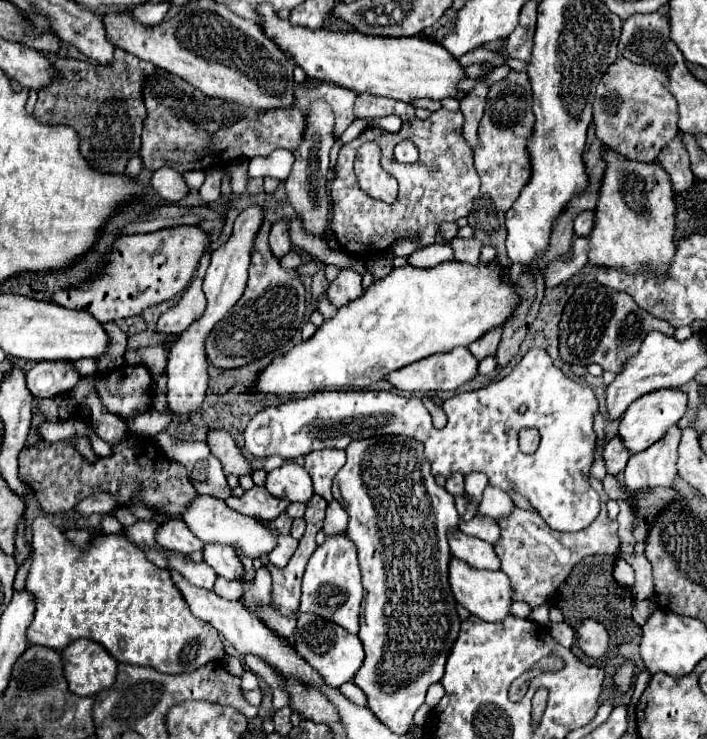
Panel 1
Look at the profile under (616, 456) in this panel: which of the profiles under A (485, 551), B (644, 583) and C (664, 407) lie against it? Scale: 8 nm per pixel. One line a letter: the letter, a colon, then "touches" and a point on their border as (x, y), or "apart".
A: apart
B: apart
C: touches (624, 445)

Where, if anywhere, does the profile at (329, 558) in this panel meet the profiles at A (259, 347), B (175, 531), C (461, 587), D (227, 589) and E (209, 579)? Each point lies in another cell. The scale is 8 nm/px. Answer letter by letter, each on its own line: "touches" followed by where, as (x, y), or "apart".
A: apart
B: apart
C: apart
D: apart
E: apart

